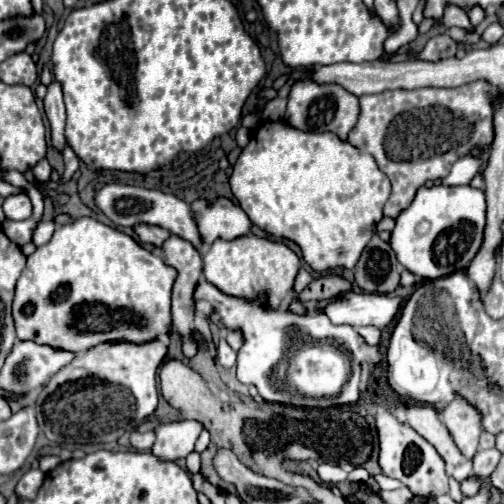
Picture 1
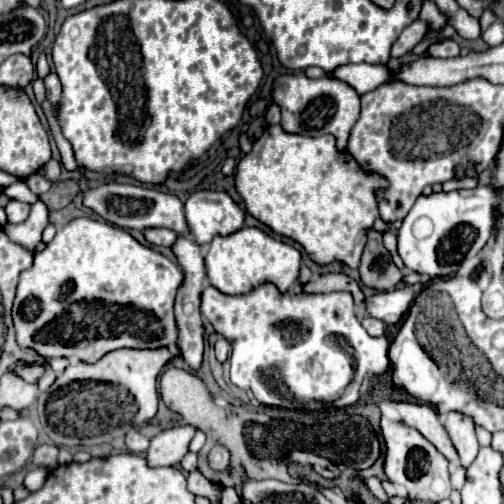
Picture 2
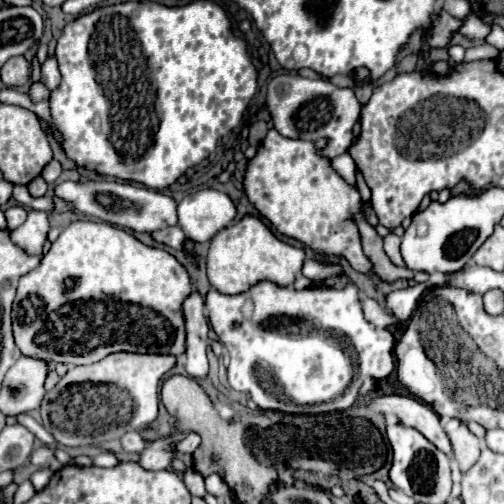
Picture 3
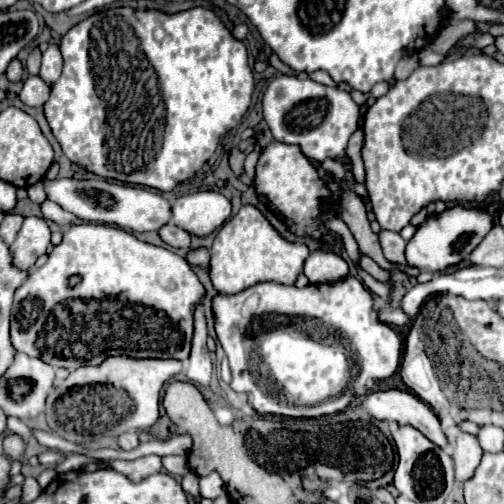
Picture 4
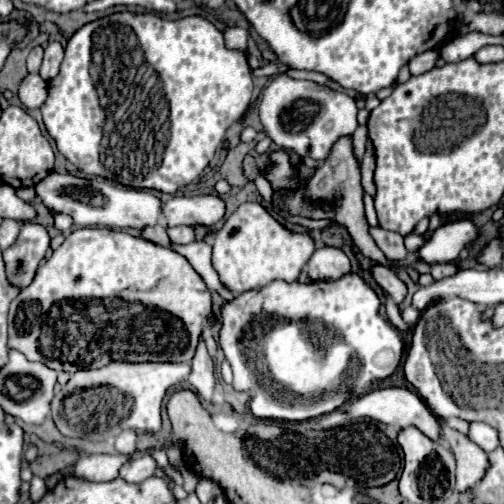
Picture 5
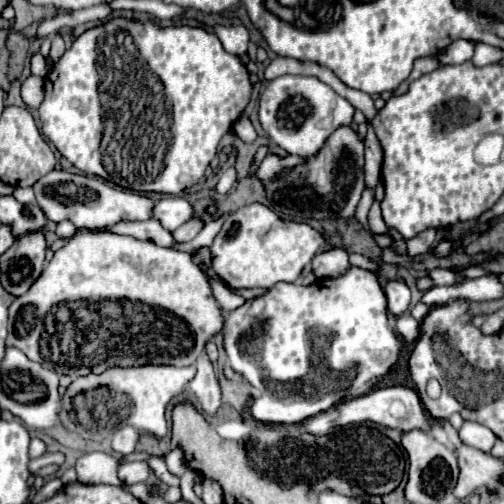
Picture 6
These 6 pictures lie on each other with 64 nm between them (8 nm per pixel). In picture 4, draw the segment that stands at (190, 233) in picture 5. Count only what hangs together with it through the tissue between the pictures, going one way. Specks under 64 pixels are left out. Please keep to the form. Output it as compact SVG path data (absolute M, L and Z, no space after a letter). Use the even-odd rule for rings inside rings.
M164 224L164 228L160 228L158 234L166 244L170 244L174 248L184 248L184 250L190 248L190 238L192 236L184 228L178 228L174 224Z

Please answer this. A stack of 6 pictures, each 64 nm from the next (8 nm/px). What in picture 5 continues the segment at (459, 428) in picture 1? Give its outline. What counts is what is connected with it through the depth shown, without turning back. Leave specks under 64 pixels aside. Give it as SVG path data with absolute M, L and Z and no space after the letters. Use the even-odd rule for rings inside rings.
M444 428L444 436L456 456L456 490L468 492L484 478L484 472L488 470L488 454L458 430Z

